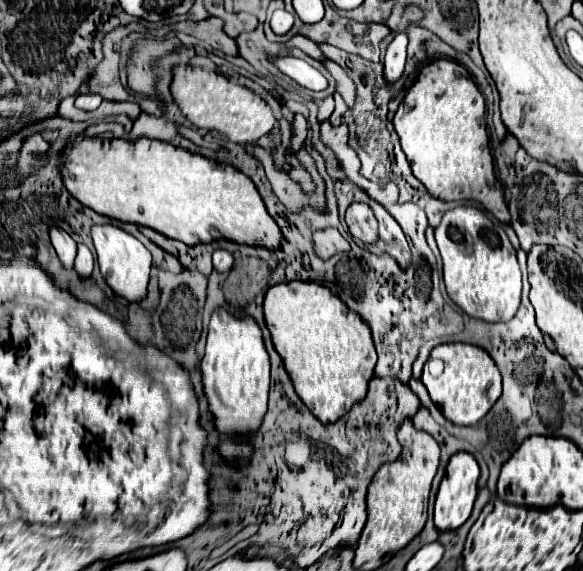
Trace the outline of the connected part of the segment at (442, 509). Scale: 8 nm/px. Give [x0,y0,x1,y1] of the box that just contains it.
[435,452,479,530]

